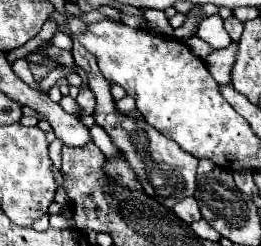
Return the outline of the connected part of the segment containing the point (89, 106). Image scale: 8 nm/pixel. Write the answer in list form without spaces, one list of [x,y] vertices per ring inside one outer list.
[[[81,88],[81,90],[79,90],[77,102],[79,102],[79,106],[83,108],[81,116],[89,116],[89,114],[95,110],[95,96],[93,96],[93,92],[91,92],[89,88]]]

